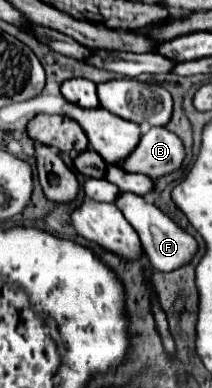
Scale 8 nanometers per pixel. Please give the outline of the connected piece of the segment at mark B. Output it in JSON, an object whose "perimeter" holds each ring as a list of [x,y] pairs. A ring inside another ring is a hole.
{"perimeter":[[[152,127],[146,135],[142,135],[140,147],[136,147],[136,153],[124,161],[122,169],[158,179],[178,171],[184,163],[184,157],[186,149],[180,137],[166,127]]]}

